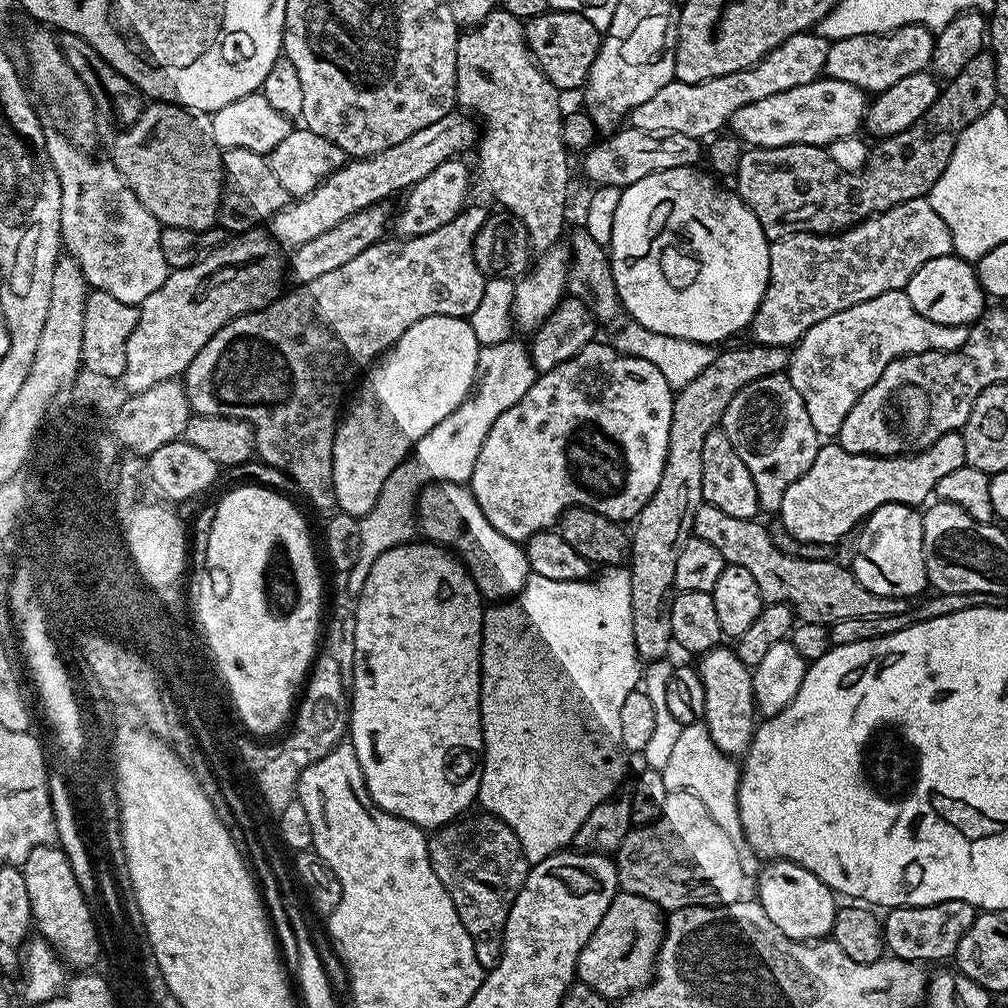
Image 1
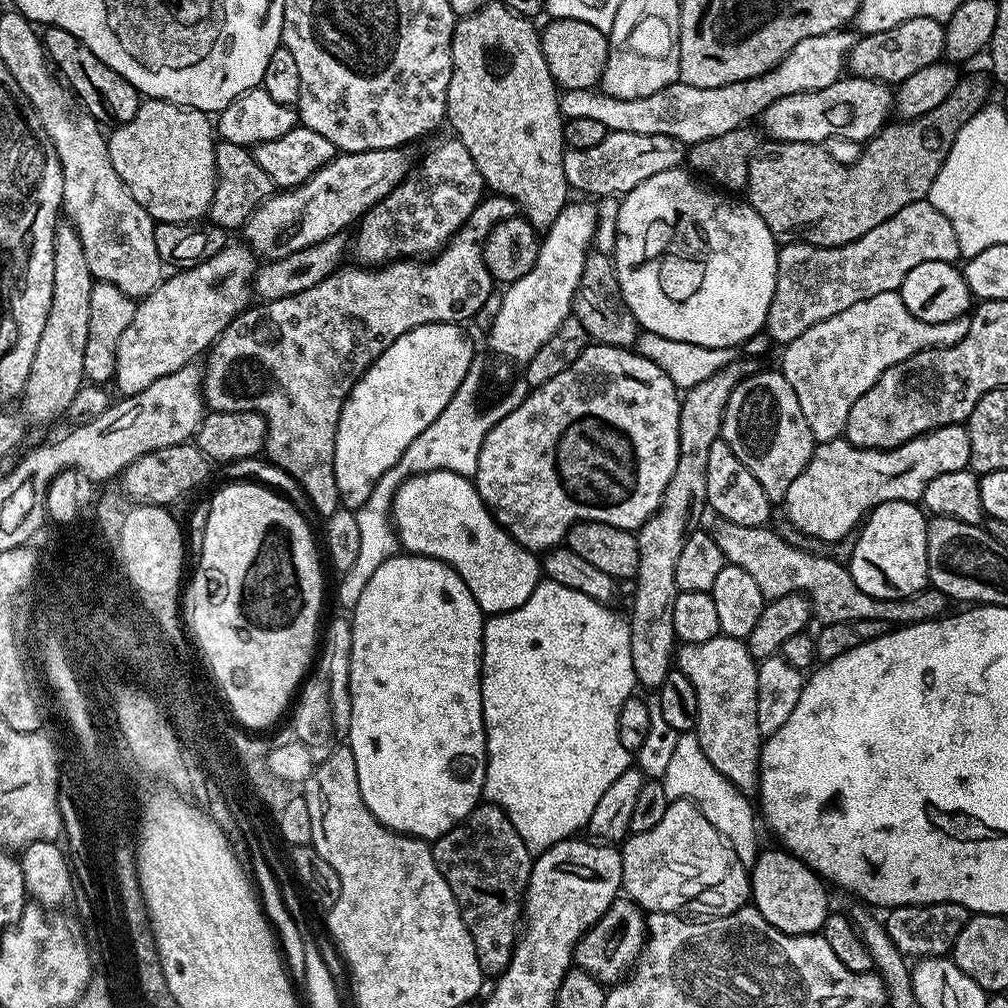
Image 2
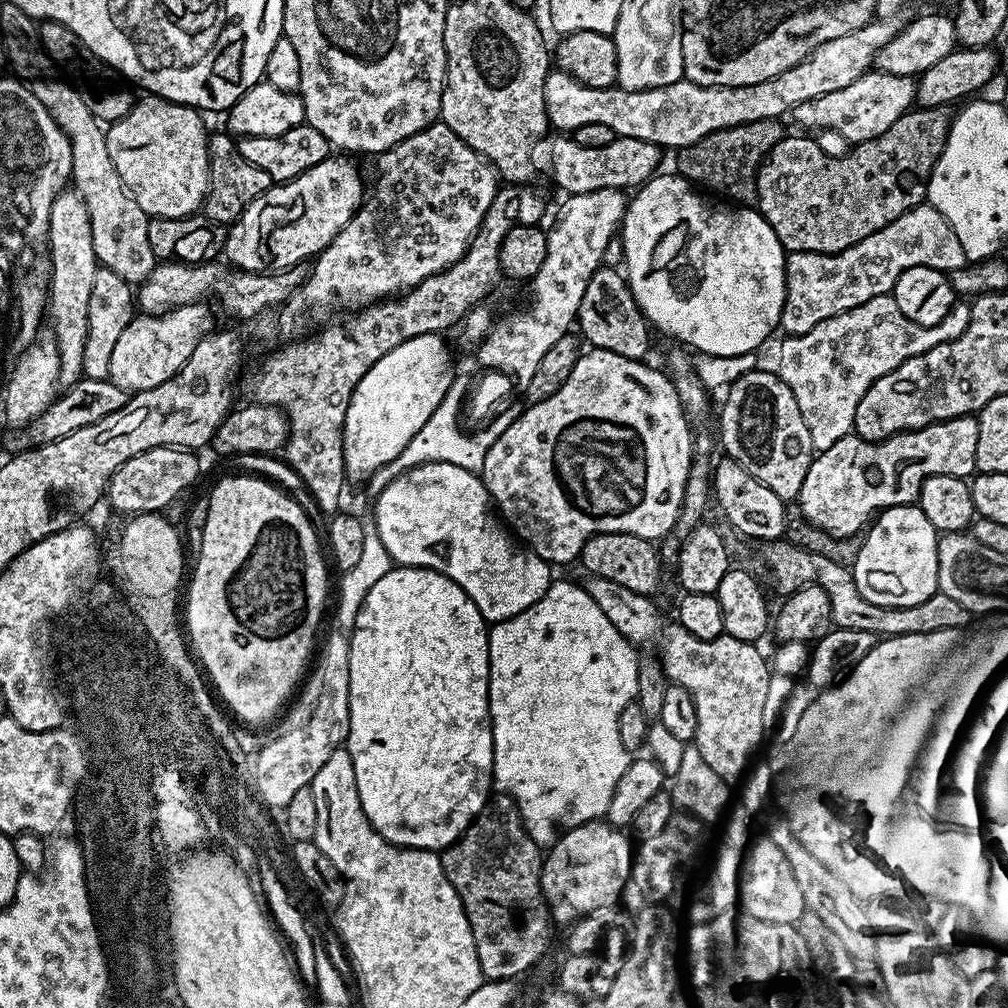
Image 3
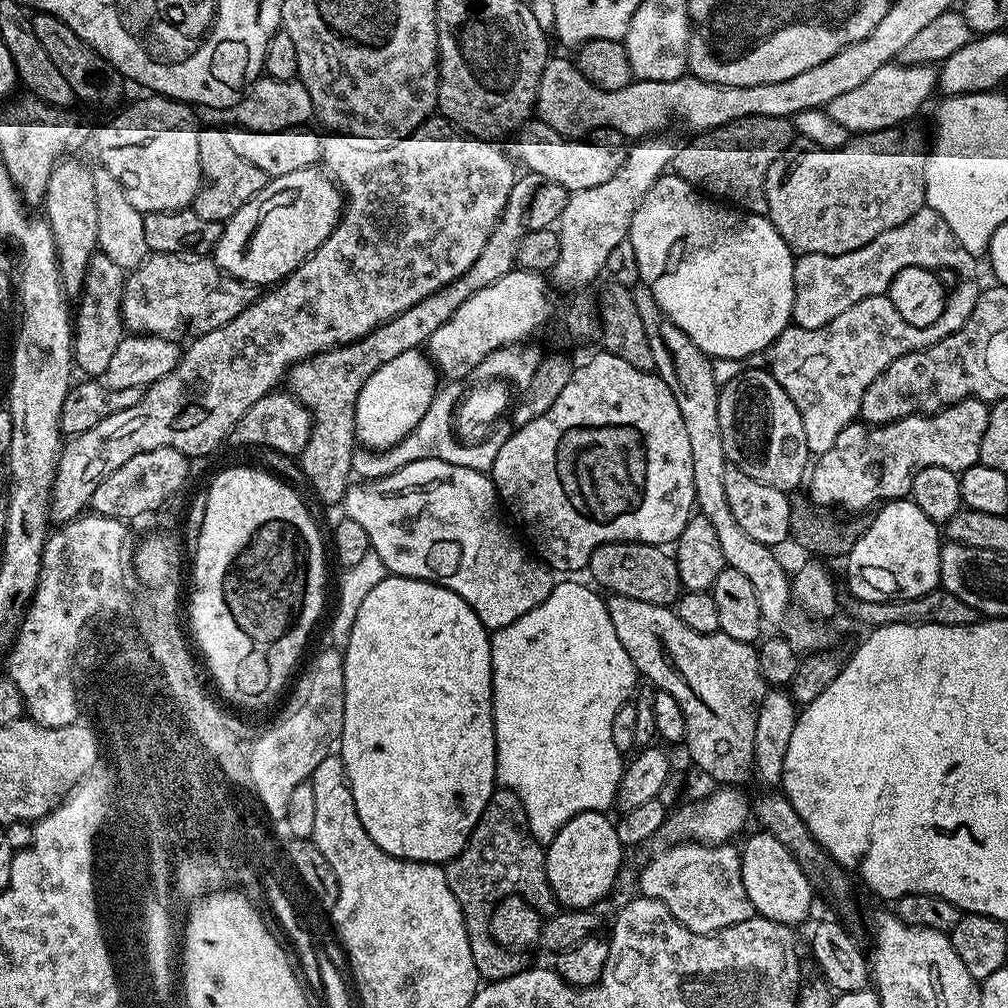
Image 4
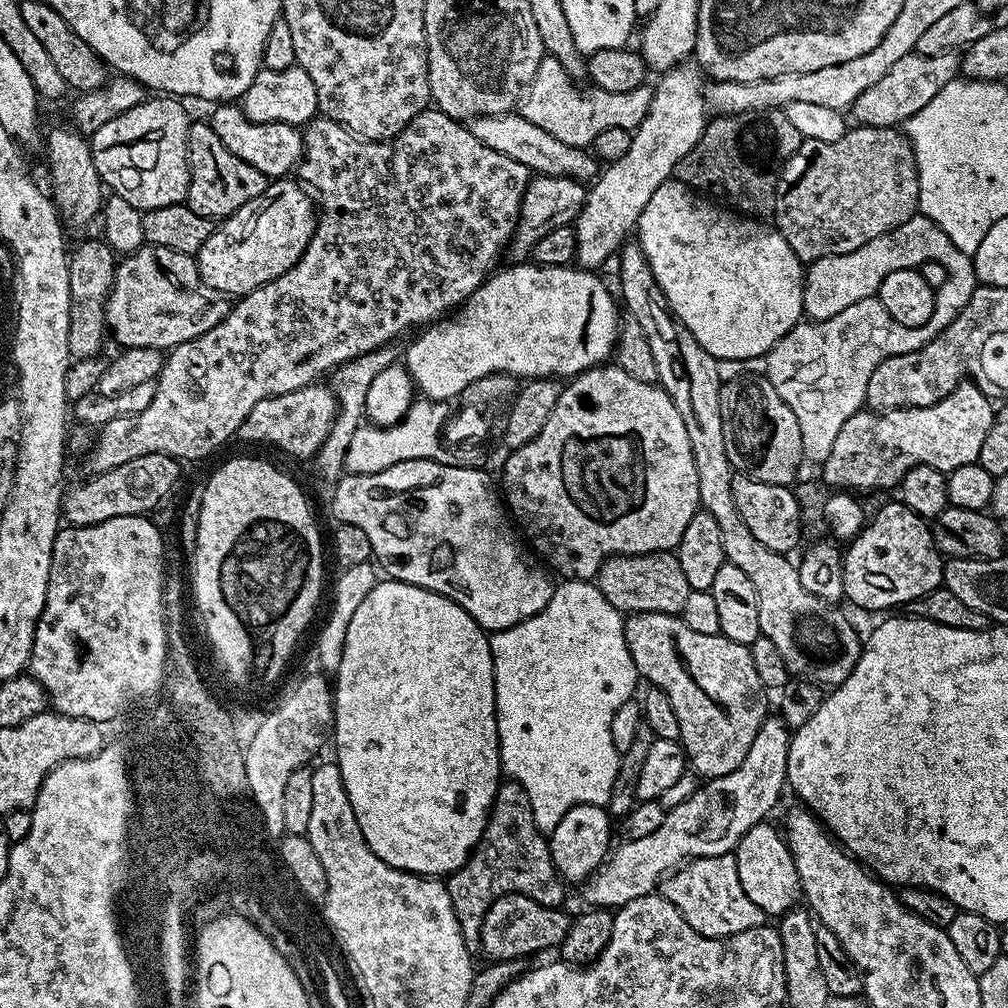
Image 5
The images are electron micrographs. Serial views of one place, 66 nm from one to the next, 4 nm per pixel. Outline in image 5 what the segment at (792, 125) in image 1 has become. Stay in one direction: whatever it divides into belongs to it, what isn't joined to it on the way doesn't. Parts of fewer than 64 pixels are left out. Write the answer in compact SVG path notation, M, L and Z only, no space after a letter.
M914 51L906 58L898 58L898 62L894 62L894 66L890 66L890 70L886 70L886 74L882 74L882 78L870 86L870 90L858 94L850 109L850 116L853 116L851 119L866 128L894 128L903 125L914 114L918 114L918 110L922 110L922 106L926 106L926 102L930 102L930 98L934 98L942 86L957 79L961 72L962 56L959 51L946 54Z

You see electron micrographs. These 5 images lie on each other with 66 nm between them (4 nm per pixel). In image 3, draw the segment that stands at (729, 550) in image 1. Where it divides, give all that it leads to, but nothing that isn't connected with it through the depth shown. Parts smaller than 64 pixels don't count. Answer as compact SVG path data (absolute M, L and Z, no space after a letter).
M785 538L769 540L763 545L764 560L768 563L768 572L772 575L772 584L780 594L793 592L804 584L817 584L826 590L826 598L830 598L832 622L838 628L853 628L863 632L871 632L877 637L901 636L902 634L918 634L930 630L946 630L964 628L969 625L970 614L962 602L950 598L950 594L936 591L926 598L926 602L918 602L918 606L902 606L897 608L891 604L870 602L870 598L862 598L858 586L852 577L852 569L847 564L839 564L824 558L822 554L814 554L809 550L792 545Z

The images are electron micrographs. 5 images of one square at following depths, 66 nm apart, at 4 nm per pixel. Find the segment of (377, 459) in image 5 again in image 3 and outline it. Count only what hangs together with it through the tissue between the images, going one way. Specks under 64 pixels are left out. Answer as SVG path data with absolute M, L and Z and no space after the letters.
M449 398L442 401L438 406L438 410L434 410L434 414L430 414L430 419L426 421L426 426L422 426L422 430L418 430L418 434L414 434L414 438L410 438L410 442L406 442L406 450L402 450L402 454L398 454L398 458L394 458L394 462L386 462L386 466L382 466L378 470L372 472L372 477L366 481L366 488L369 488L372 494L382 491L390 482L394 482L394 478L398 478L403 472L409 472L412 468L417 468L420 464L433 464L434 462L450 462L454 466L462 466L462 470L470 470L474 473L479 473L484 467L486 462L486 450L490 450L490 446L494 446L496 437L498 435L497 430L504 427L506 420L505 417L493 415L490 420L490 424L493 424L494 428L482 428L486 426L480 426L477 432L463 432L460 429L460 424L456 419L459 418L462 406L460 410L460 404L455 398Z

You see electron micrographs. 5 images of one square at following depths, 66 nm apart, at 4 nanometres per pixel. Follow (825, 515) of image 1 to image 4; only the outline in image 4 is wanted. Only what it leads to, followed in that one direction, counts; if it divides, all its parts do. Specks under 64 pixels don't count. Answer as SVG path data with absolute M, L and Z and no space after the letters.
M969 398L951 404L940 412L922 416L907 416L889 424L869 426L863 422L853 422L838 434L838 442L830 446L811 465L806 480L806 492L814 505L824 510L845 508L848 512L860 512L871 504L905 499L912 491L914 474L926 466L942 466L954 473L962 473L970 466L980 463L982 434L986 434L989 405L985 401Z

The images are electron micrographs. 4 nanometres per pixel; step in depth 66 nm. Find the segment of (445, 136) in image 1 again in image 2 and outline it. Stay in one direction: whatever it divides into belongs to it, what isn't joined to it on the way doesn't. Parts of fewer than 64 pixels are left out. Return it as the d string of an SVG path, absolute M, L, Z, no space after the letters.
M403 147L337 154L305 184L277 191L252 213L242 229L247 247L265 261L281 260L286 254L294 254L294 250L306 250L306 246L341 235L348 230L344 228L351 229L364 213L408 179L414 167L414 156L412 160L408 151Z

